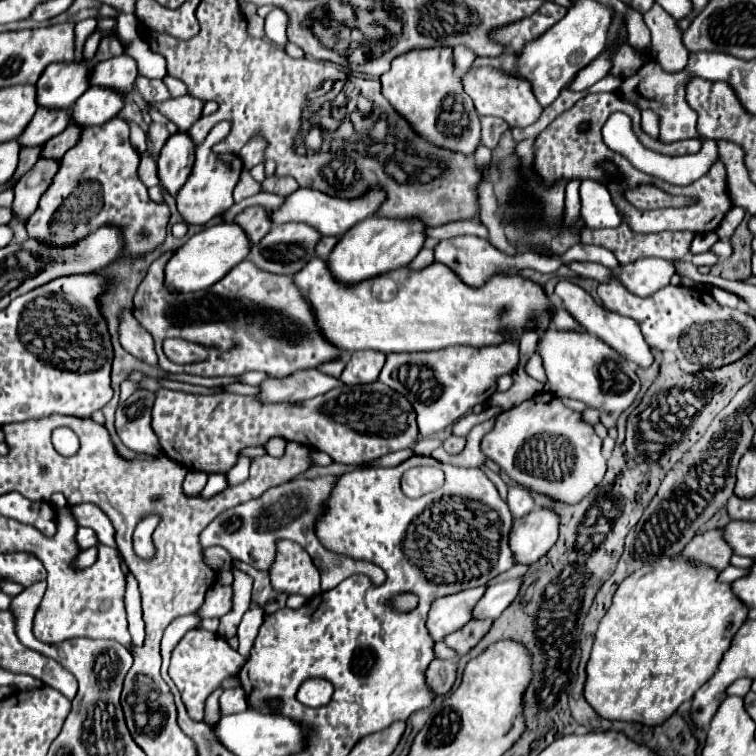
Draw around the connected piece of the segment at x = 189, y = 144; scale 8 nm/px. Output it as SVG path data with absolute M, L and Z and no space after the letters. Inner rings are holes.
M187 133L171 135L159 155L161 189L175 197L187 183L193 163L195 163L195 145L191 137L187 137Z

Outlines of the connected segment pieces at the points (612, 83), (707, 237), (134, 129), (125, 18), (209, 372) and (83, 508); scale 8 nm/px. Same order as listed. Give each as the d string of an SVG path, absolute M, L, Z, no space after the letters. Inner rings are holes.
M607 75L607 77L603 77L601 81L597 81L595 85L591 85L591 93L601 93L601 91L611 91L611 87L613 87L613 91L617 91L617 87L623 83L623 79L621 77L611 77L611 75Z
M703 233L703 235L695 235L693 243L691 243L691 253L705 253L711 249L711 245L717 241L719 237L715 233Z
M127 121L127 125L131 127L131 143L133 147L143 153L147 149L147 139L145 139L145 131L135 123L135 121Z
M119 15L117 17L117 27L115 27L119 39L123 41L123 45L129 45L133 39L139 37L141 33L141 23L137 21L135 15Z
M171 253L163 255L161 259L157 259L149 271L147 277L143 279L143 283L139 285L135 297L133 297L133 315L135 319L153 335L155 339L155 351L159 355L159 367L167 373L191 373L191 375L201 375L201 377L235 377L247 371L263 371L269 377L285 377L293 371L299 369L309 369L309 367L321 367L323 363L329 363L333 359L341 359L345 355L345 351L341 351L339 347L335 347L333 343L329 343L325 339L325 335L321 333L315 313L311 309L309 299L305 297L305 293L295 285L295 281L287 275L273 275L273 273L265 273L261 269L257 269L251 261L241 261L235 269L231 269L231 273L227 273L227 277L219 283L215 283L211 289L205 289L203 293L187 293L187 295L179 295L179 293L171 293L163 287L163 279L161 279L161 267L167 263L167 257ZM169 337L179 337L179 339L187 339L191 343L229 343L233 337L241 339L241 349L231 349L229 353L223 353L221 357L207 359L201 363L189 363L189 365L177 365L173 361L167 361L161 343Z
M81 503L81 505L75 505L71 511L73 511L73 517L77 519L79 527L95 529L97 537L99 537L99 543L115 547L113 525L111 525L109 517L99 507L95 507L93 503Z

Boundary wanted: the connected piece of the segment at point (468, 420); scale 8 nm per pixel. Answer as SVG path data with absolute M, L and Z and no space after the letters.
M487 407L487 409L483 409L483 413L479 413L479 415L475 415L475 413L463 415L463 417L453 425L453 435L467 436L469 431L471 431L477 423L483 423L483 421L491 419L491 417L497 415L499 411L501 411L501 407Z

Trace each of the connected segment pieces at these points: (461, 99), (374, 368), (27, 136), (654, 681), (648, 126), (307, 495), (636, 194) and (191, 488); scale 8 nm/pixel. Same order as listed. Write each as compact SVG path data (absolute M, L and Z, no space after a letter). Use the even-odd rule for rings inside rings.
M447 47L413 49L395 57L391 69L381 75L381 93L419 137L435 147L473 155L481 145L481 123L471 97L453 73L451 51Z
M355 351L355 353L351 353L351 357L347 361L347 367L341 375L341 381L345 385L359 385L359 383L377 381L383 363L385 363L385 353Z
M39 107L37 113L33 115L33 119L29 121L27 129L19 135L19 145L21 147L35 147L35 145L45 145L51 137L55 137L57 133L61 133L71 121L71 111L49 111Z
M663 559L663 561L657 561L657 563L651 563L651 565L643 565L643 569L635 571L633 575L629 575L615 591L613 595L613 603L611 607L607 609L607 613L603 615L603 619L599 621L599 627L597 627L597 633L595 633L595 643L593 643L593 651L591 651L591 657L587 661L587 681L585 681L585 687L583 687L583 697L585 701L595 709L595 713L607 721L627 721L627 723L641 723L641 725L649 725L649 727L657 727L661 725L663 721L667 721L667 717L671 717L685 701L691 701L695 691L705 685L713 673L717 671L721 659L723 659L723 653L729 649L731 645L731 639L733 635L737 633L737 629L743 625L743 621L747 619L747 607L733 595L729 583L719 583L717 581L717 571L715 569L709 569L709 567L695 567L693 563L687 563L683 559Z
M649 111L641 113L641 129L649 135L649 137L659 137L659 125L657 125L657 117Z
M337 477L293 479L289 483L271 487L261 497L241 503L237 507L231 507L227 511L223 511L221 515L217 515L205 527L205 531L199 535L199 543L203 547L221 545L229 551L229 555L233 559L245 561L259 571L269 571L275 561L275 555L277 555L277 541L289 539L293 543L299 543L311 555L313 563L317 565L320 572L322 592L337 587L337 583L341 583L345 577L351 577L353 573L363 573L375 585L381 585L385 581L386 575L380 567L371 565L367 561L353 561L351 557L335 555L335 553L323 549L323 545L319 545L319 541L313 533L315 517L319 517L321 503L327 499L327 493L331 493L335 479Z
M639 185L631 191L627 191L627 199L640 210L659 209L659 207L687 207L687 197L669 195L655 185Z
M189 470L182 484L184 492L189 496L197 496L205 487L208 475L201 471Z

